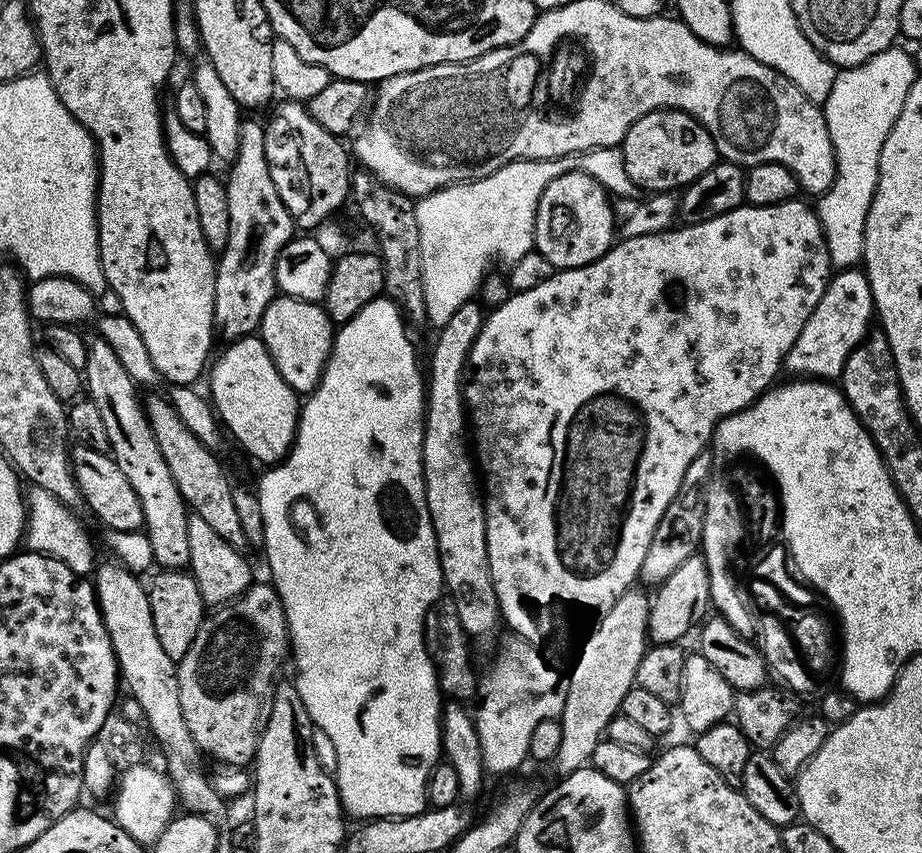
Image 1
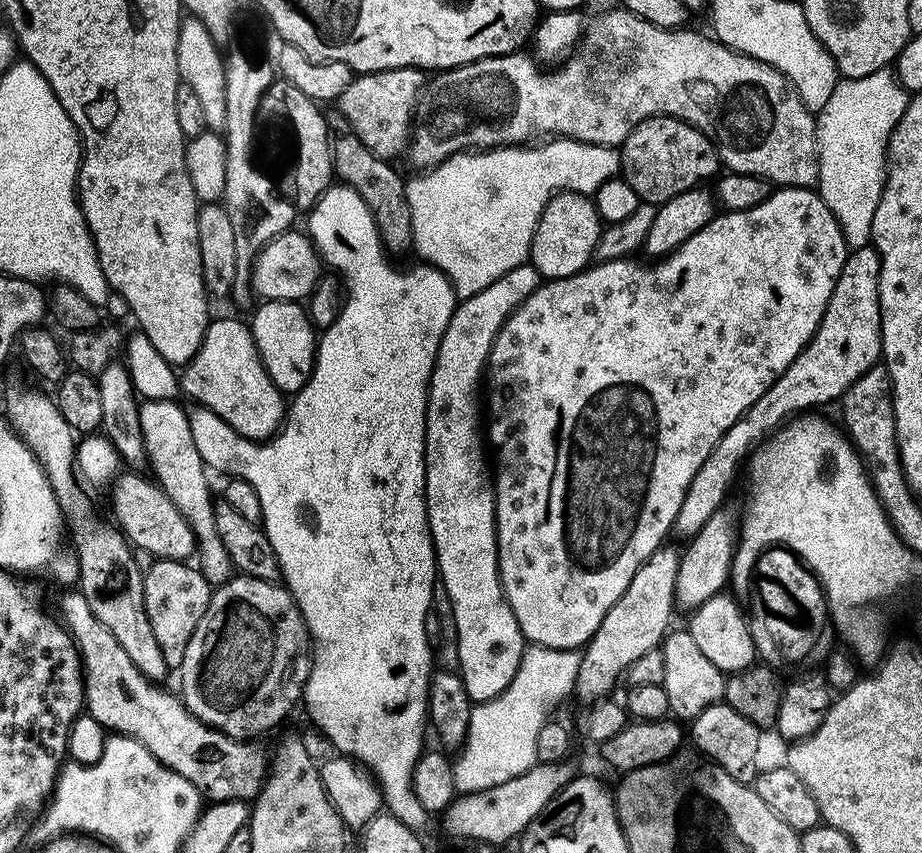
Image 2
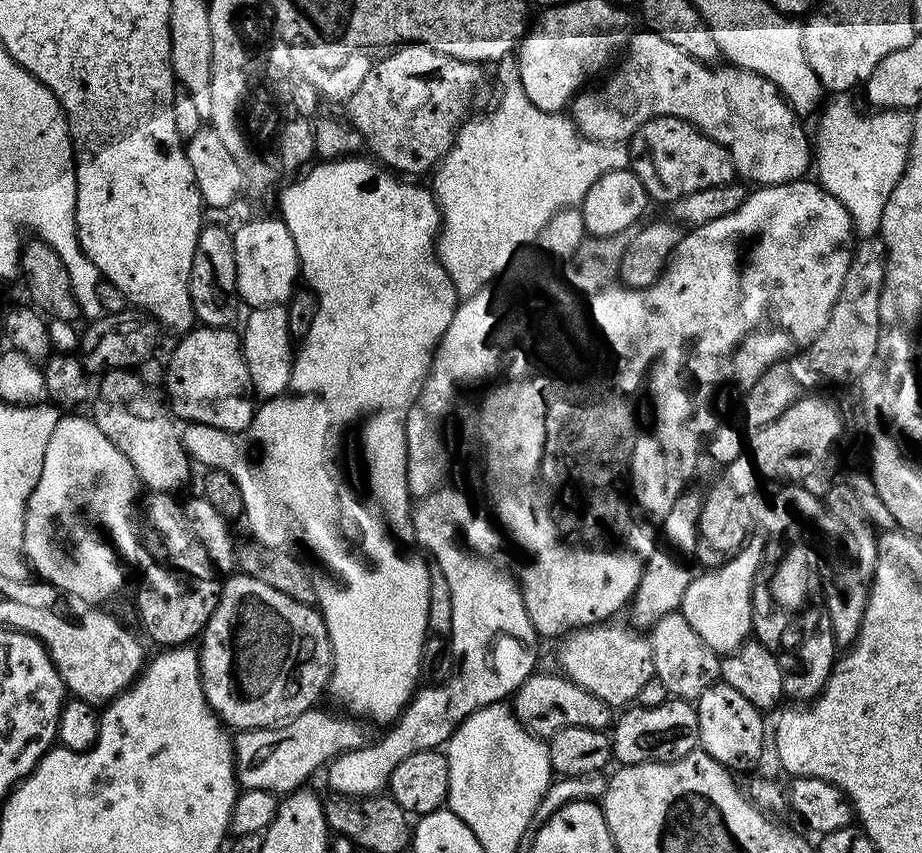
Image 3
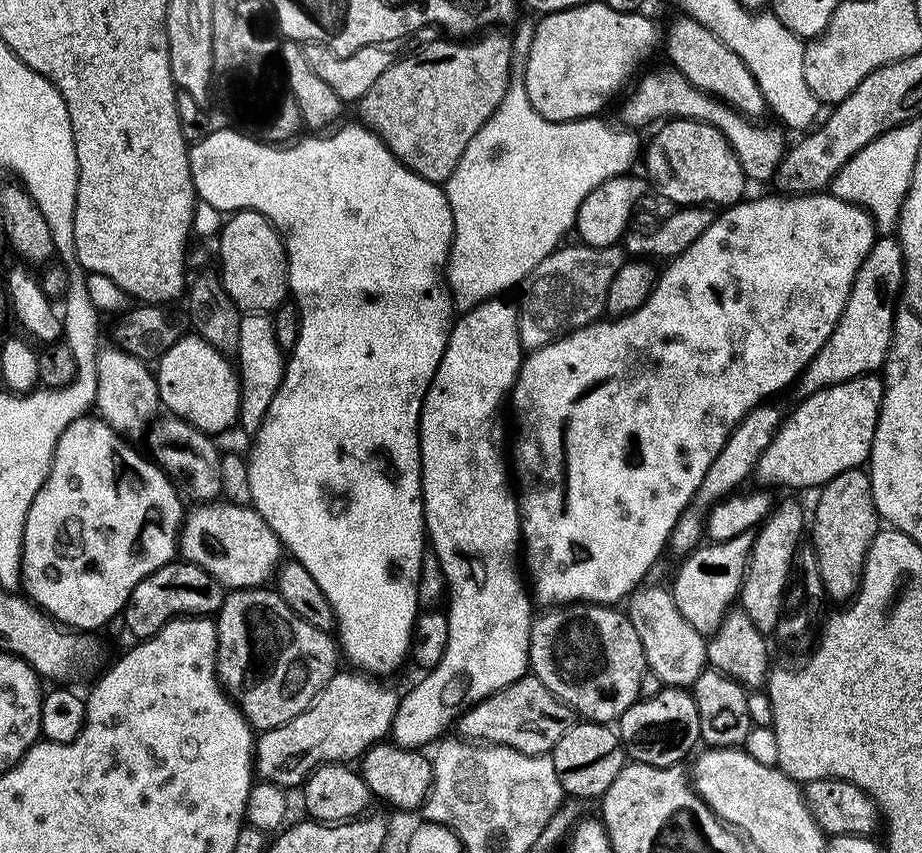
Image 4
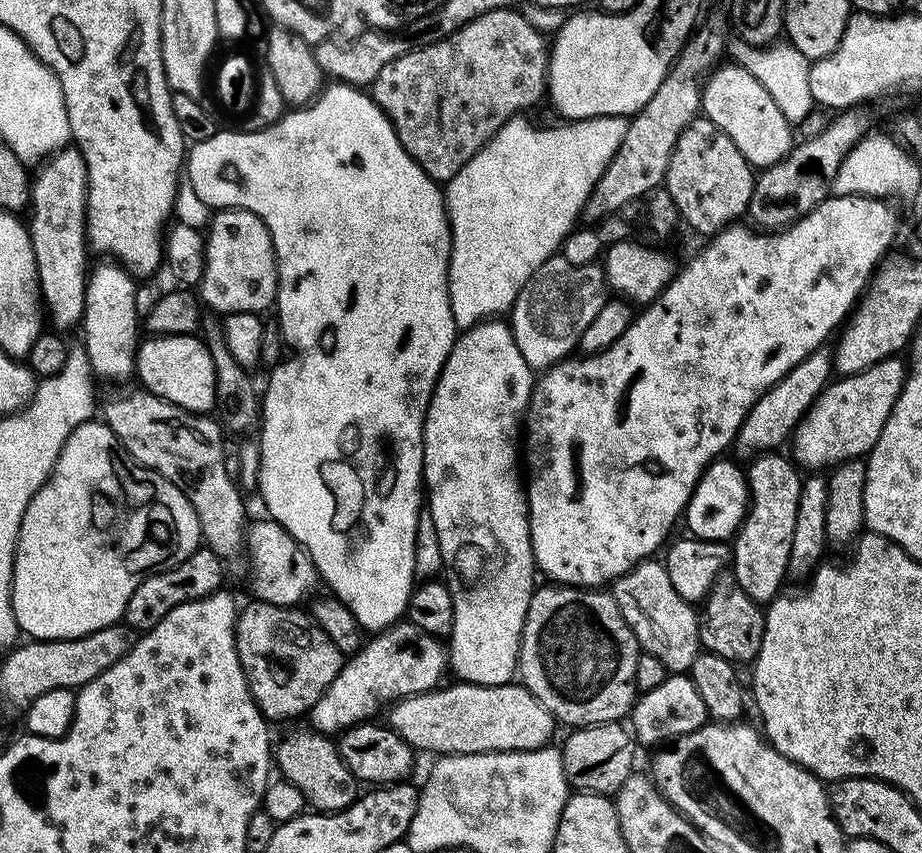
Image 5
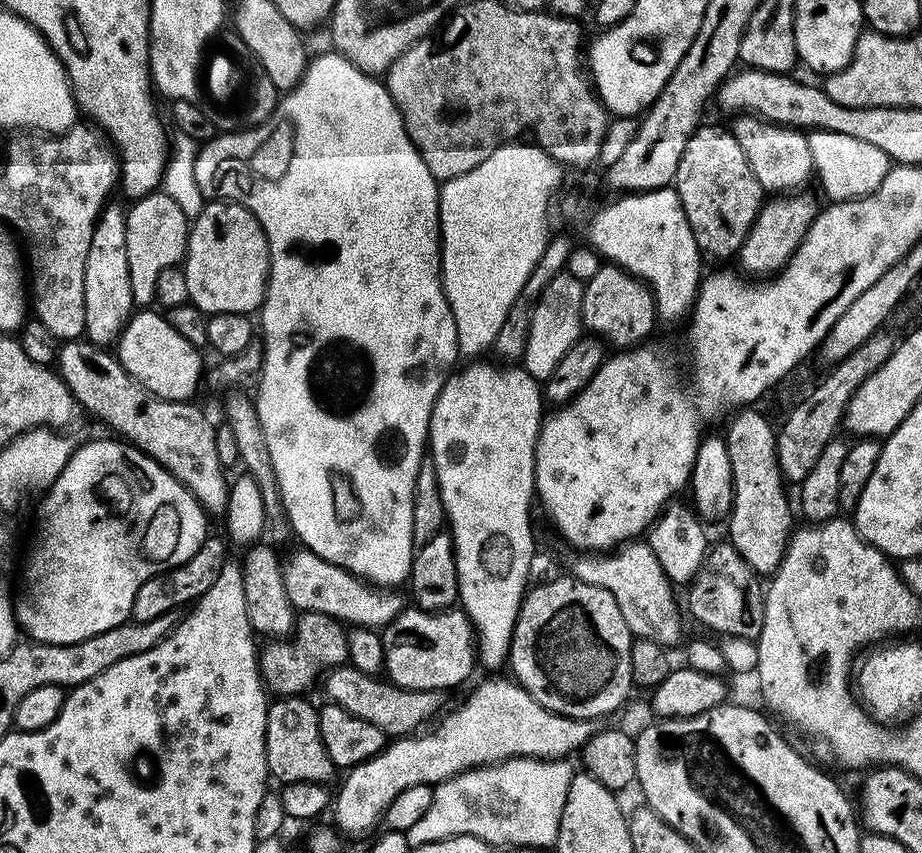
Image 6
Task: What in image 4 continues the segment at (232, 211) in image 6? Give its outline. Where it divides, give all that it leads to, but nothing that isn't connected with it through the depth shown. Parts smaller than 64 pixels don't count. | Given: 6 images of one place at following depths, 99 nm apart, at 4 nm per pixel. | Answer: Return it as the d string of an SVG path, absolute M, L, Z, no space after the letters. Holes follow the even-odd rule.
M245 210L233 212L224 221L218 233L220 240L220 268L218 275L224 285L226 294L236 303L236 307L248 314L268 314L285 303L288 291L288 254L284 250L284 242L272 221L261 212Z

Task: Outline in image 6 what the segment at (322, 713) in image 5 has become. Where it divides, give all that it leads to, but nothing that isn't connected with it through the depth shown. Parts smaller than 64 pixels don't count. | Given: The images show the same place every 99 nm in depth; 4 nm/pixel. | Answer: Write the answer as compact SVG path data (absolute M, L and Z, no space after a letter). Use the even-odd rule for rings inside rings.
M415 606L404 611L383 629L384 672L399 688L411 692L440 692L456 688L478 664L478 645L468 616L459 607L447 612L424 612Z

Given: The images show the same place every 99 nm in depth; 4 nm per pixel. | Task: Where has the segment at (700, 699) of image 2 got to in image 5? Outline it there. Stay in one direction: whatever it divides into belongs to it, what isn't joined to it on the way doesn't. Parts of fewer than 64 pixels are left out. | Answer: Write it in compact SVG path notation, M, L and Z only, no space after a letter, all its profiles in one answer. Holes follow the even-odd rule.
M656 558L641 560L626 575L611 581L610 591L612 597L616 599L616 605L622 618L632 627L632 632L636 636L636 643L640 645L641 649L650 653L654 658L658 658L658 662L662 662L662 666L666 666L669 673L687 673L692 667L694 658L702 651L700 618L697 609L689 601L684 600L678 594L678 590L674 590L674 585L670 583L670 574L664 569L663 563Z

